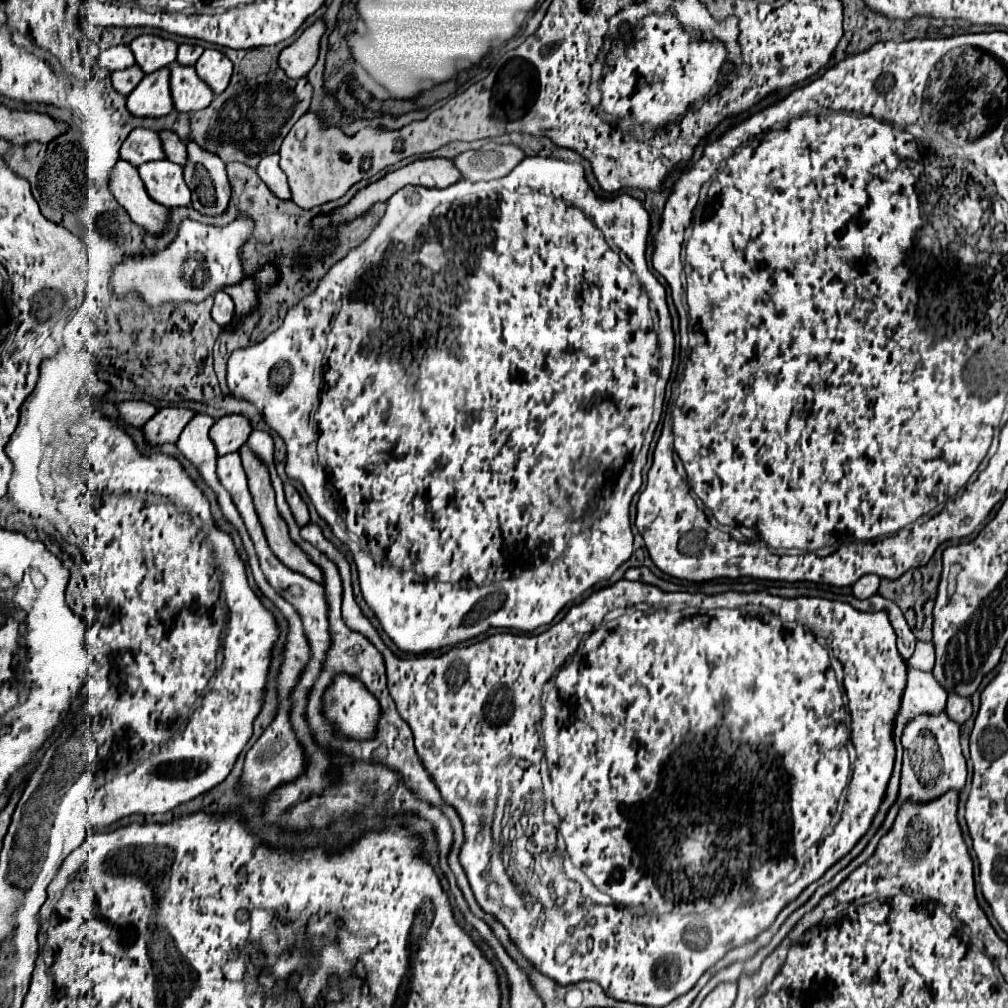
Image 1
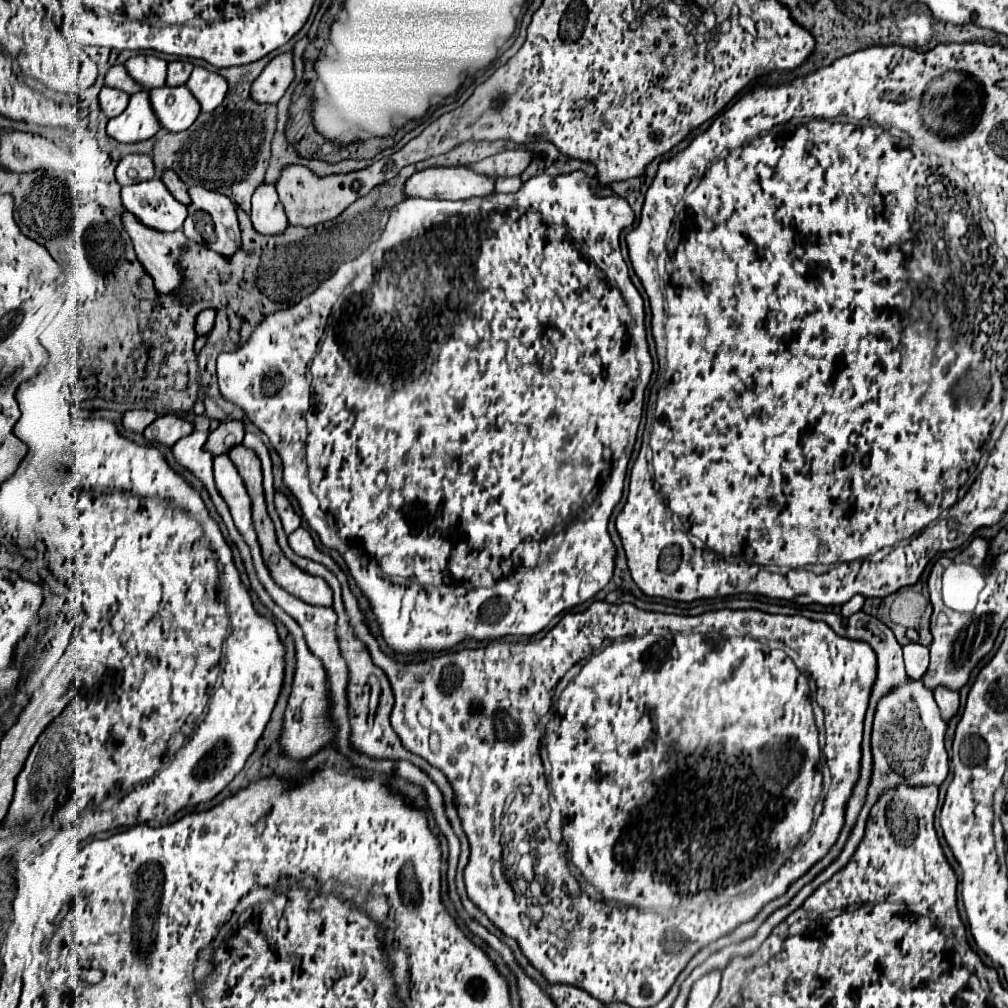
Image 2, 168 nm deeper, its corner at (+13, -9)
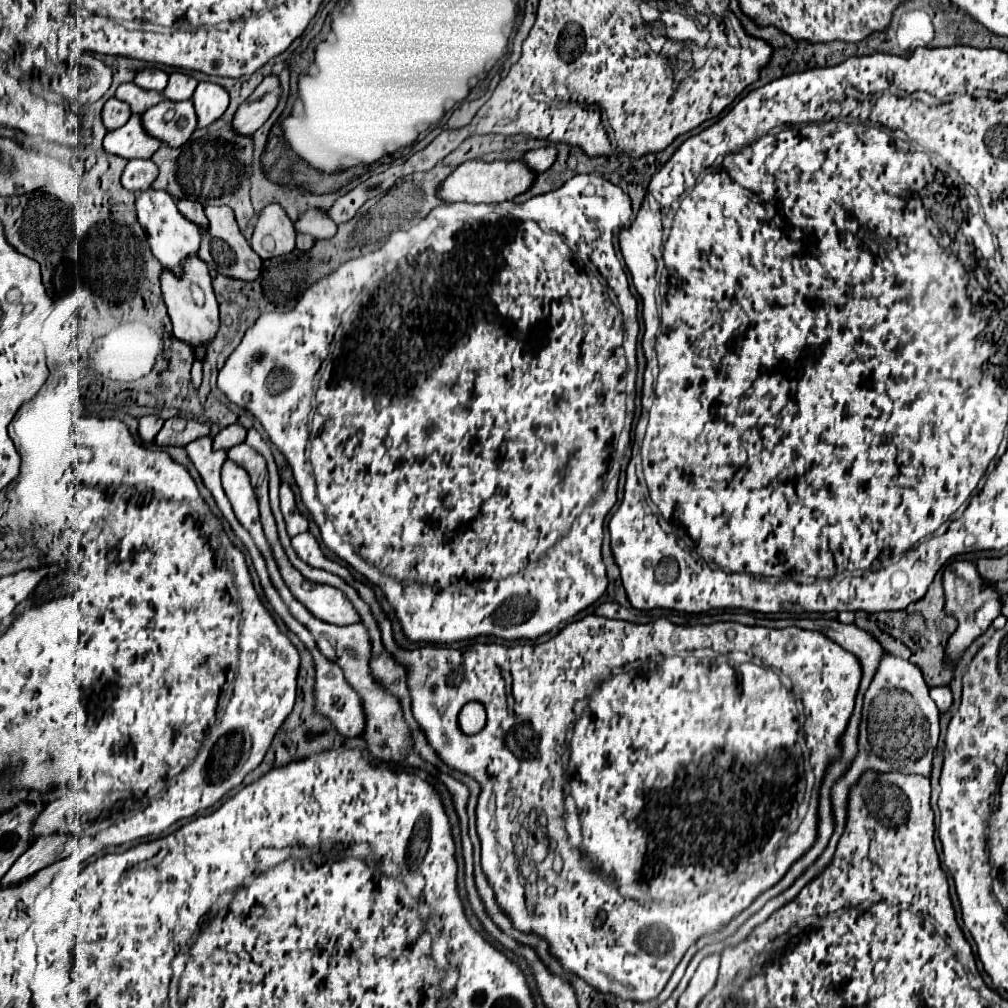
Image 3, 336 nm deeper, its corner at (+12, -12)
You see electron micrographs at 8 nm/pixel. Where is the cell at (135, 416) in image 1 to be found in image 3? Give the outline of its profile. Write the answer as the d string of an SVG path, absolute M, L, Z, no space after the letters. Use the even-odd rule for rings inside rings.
M143 416L139 420L139 434L145 442L153 442L161 428L163 428L163 420L159 416Z

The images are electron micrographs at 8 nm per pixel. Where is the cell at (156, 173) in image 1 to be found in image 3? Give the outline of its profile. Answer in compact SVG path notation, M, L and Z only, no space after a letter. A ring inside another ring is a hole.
M149 188L147 192L137 194L137 216L139 224L145 228L149 246L157 260L163 264L163 268L171 270L177 278L183 276L183 262L191 256L197 256L199 244L201 244L201 234L199 228L193 222L187 222L183 214L179 214L175 200L163 192L163 190L153 190Z

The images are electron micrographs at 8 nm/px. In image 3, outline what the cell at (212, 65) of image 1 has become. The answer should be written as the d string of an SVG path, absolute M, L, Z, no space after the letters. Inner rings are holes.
M199 82L191 100L197 114L197 128L205 128L221 118L229 106L229 94L211 82Z

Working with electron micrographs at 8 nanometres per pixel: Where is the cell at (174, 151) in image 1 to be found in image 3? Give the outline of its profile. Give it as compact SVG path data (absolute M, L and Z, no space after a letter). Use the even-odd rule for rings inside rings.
M183 200L183 202L177 202L177 208L179 212L191 220L193 224L197 224L199 228L207 228L209 222L207 222L207 216L205 216L205 208L199 204L199 202L191 202L191 200Z

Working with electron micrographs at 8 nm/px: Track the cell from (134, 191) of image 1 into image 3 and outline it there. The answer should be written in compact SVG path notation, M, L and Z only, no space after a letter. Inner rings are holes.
M197 256L187 258L187 274L183 278L175 278L175 276L171 276L169 270L163 270L161 290L163 290L163 298L165 298L165 304L167 304L171 322L173 322L175 338L189 344L193 350L197 346L209 346L219 330L219 310L217 310L217 300L215 300L213 288L211 288L207 264ZM193 286L203 290L203 300L193 298Z

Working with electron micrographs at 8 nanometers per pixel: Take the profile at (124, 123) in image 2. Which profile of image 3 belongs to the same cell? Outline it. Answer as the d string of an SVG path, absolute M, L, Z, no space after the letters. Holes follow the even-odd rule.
M131 116L129 122L113 132L107 132L103 140L103 148L107 154L121 156L125 160L147 160L159 150L161 142L153 140L149 134L145 134L141 126L141 118Z

